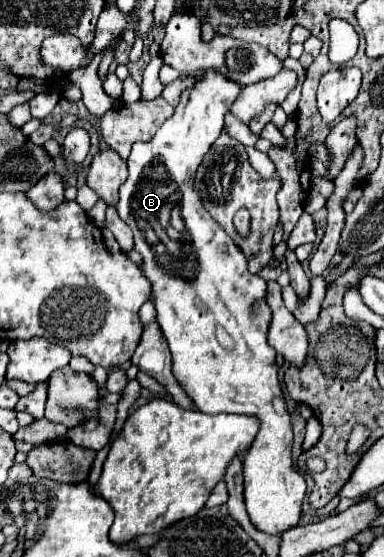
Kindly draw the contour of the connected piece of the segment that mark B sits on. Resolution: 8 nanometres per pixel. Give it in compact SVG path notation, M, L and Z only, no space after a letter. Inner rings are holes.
M214 68L202 70L202 76L194 80L192 88L182 92L180 104L174 114L160 126L150 142L136 142L128 156L128 180L122 184L120 202L116 206L120 218L134 232L134 248L142 256L140 270L152 284L150 300L156 308L156 322L168 340L172 352L172 372L188 396L196 402L196 408L208 414L214 412L234 412L234 414L254 414L260 420L258 436L244 456L244 500L250 520L256 528L266 534L278 534L290 530L300 520L300 506L306 494L304 476L294 470L290 450L292 450L292 428L290 414L286 410L284 394L278 384L276 372L276 352L268 346L266 336L270 328L270 306L266 304L266 280L248 270L248 260L234 244L230 236L216 224L216 220L204 210L198 192L194 192L192 182L202 156L210 150L212 142L220 136L224 126L224 116L236 96L240 86L226 80ZM180 216L180 226L176 230L176 218Z

